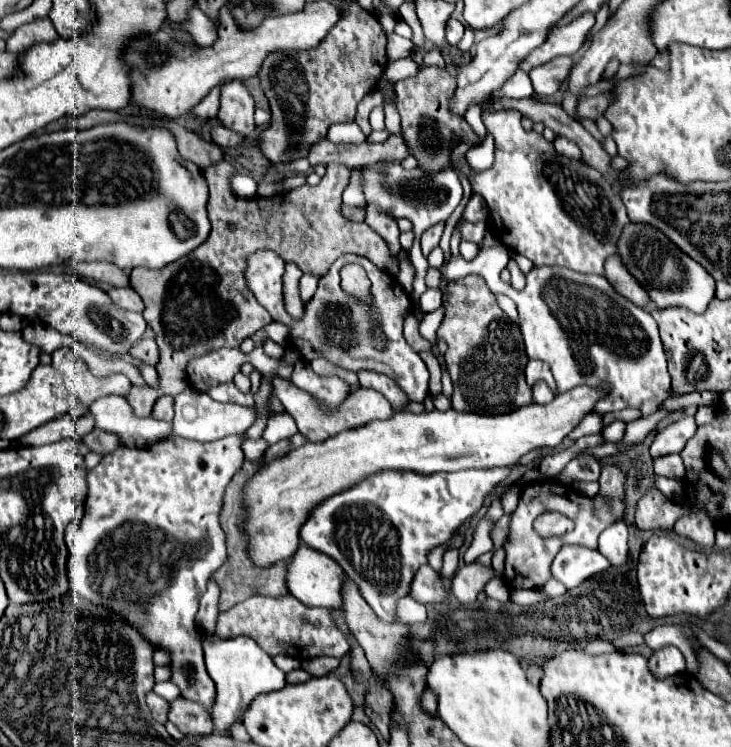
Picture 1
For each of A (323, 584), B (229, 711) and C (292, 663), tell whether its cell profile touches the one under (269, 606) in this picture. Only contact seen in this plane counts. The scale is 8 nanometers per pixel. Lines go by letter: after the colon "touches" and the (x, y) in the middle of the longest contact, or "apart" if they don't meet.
A: touches (310, 606)
B: touches (241, 635)
C: touches (287, 654)

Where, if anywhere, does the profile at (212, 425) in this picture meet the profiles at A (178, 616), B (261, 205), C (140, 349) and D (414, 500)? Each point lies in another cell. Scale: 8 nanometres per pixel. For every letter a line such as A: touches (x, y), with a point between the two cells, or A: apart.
A: touches (206, 441)
B: touches (180, 392)
C: apart
D: apart

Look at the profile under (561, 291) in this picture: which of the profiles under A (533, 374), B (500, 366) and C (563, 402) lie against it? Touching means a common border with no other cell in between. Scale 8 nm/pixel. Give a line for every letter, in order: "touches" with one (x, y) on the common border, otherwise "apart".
A: touches (549, 370)
B: touches (523, 341)
C: touches (589, 387)

